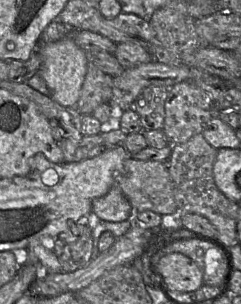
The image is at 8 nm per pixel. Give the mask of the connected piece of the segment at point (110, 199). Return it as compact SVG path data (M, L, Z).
M117 184L107 194L92 202L91 217L95 220L122 222L131 216L135 216L132 205Z

